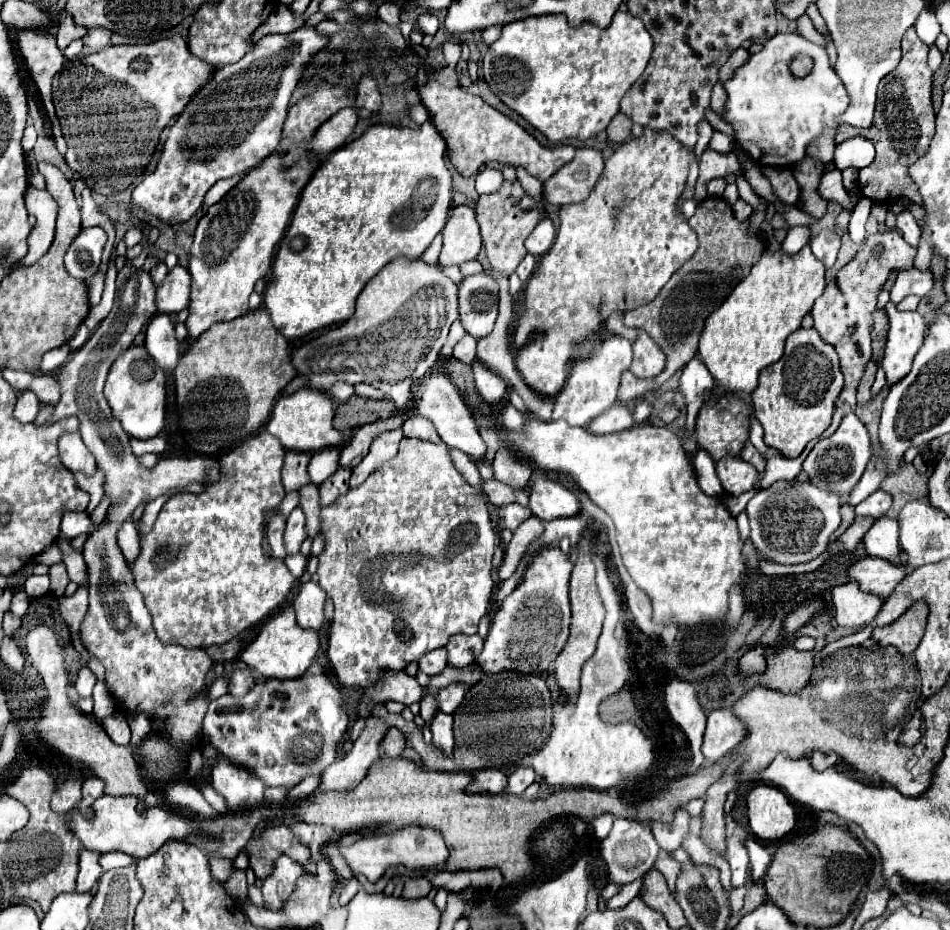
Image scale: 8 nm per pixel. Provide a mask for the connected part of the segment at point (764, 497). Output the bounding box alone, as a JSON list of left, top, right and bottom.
[747,481,841,565]

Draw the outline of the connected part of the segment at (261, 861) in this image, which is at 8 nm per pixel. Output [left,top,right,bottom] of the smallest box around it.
[245,821,315,879]

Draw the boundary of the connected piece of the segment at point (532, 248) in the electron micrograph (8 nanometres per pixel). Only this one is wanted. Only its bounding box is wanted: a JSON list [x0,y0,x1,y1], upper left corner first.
[525,219,555,257]

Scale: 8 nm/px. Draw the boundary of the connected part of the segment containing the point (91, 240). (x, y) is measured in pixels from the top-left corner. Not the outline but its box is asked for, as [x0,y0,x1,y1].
[65,227,107,279]

